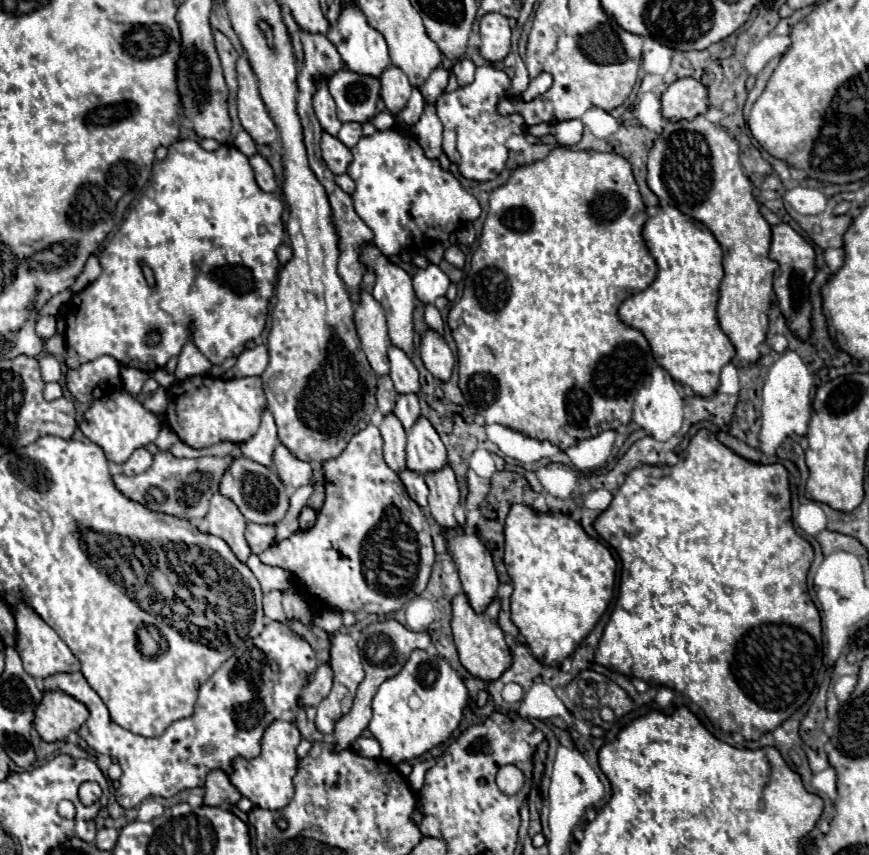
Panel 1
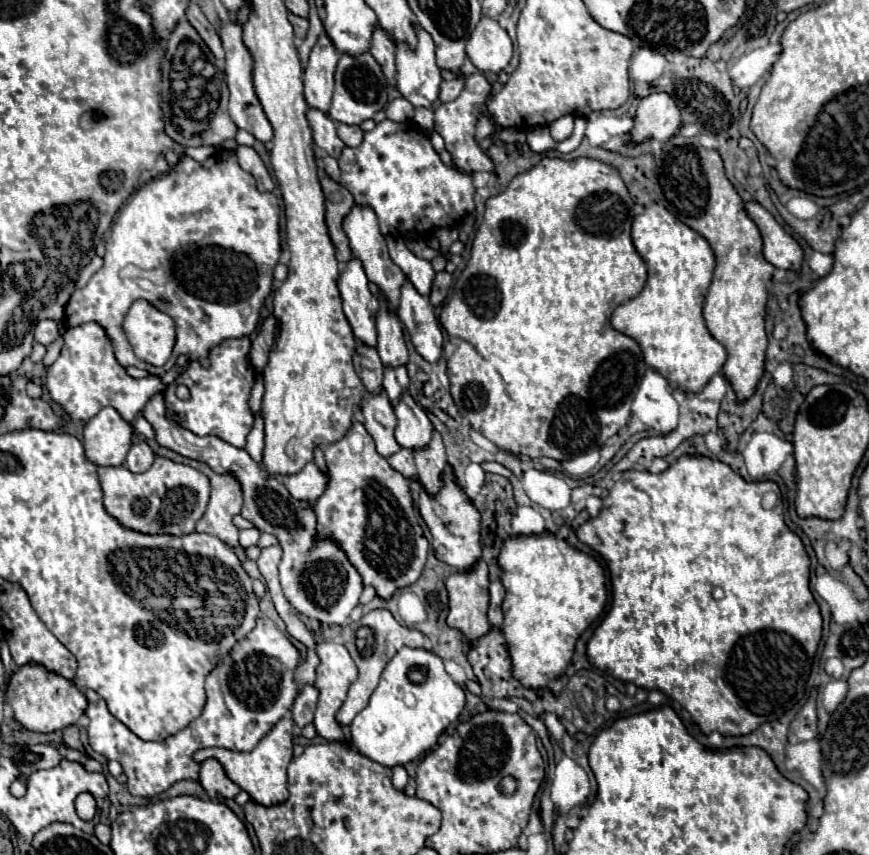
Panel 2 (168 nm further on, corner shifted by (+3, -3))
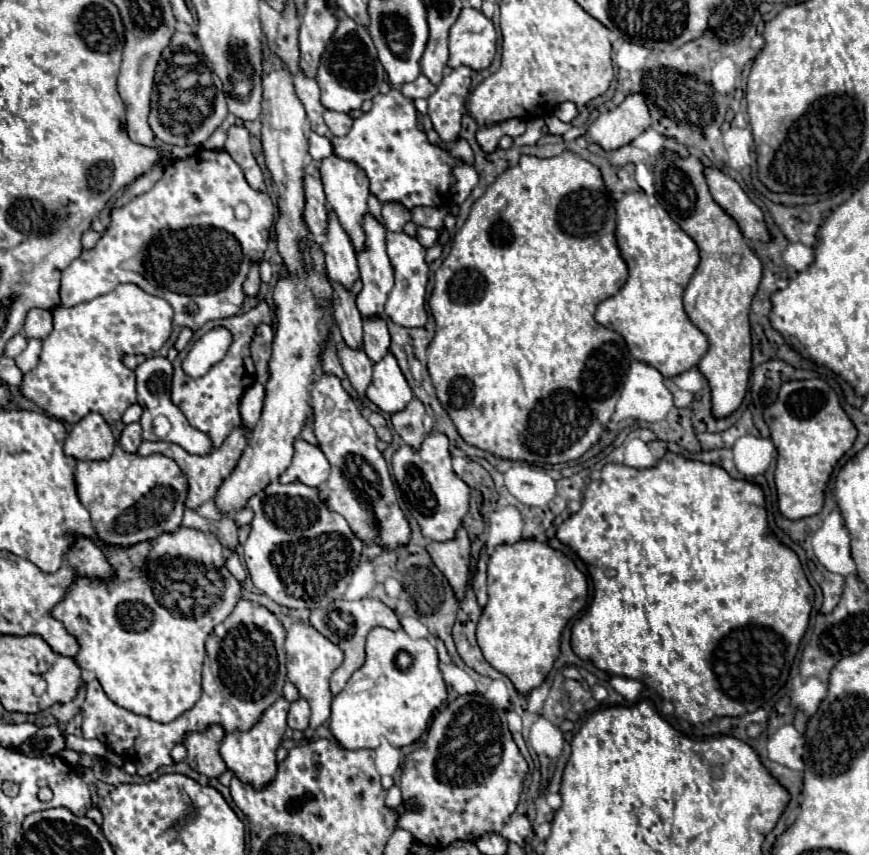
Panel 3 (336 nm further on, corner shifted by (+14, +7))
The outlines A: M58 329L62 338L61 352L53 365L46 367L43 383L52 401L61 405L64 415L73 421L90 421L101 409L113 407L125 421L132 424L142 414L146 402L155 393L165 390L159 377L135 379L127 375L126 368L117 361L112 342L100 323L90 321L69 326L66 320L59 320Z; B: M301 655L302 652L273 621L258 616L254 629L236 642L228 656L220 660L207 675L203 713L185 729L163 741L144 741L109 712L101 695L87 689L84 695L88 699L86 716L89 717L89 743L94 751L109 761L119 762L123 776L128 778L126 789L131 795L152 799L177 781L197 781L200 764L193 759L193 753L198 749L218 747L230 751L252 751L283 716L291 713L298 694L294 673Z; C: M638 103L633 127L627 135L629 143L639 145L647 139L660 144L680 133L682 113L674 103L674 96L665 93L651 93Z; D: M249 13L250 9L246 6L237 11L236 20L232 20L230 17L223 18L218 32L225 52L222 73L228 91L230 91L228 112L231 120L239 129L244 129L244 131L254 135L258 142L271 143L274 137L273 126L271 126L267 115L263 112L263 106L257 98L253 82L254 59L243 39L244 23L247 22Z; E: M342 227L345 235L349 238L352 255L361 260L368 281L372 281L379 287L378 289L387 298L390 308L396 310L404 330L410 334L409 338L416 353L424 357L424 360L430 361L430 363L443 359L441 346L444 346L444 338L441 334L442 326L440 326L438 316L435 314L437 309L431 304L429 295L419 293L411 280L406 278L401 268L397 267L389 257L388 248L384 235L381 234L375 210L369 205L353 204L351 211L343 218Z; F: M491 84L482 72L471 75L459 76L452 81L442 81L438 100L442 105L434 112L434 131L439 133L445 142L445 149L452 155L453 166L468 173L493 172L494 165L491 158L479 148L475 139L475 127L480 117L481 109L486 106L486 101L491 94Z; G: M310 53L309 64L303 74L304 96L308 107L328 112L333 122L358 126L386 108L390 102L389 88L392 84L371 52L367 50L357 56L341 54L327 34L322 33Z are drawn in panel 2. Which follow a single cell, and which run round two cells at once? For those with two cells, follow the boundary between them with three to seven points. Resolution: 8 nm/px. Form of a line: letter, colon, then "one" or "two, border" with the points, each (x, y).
A: one
B: one
C: one
D: one
E: two, border (405, 277), (400, 286), (397, 309)
F: two, border (466, 76), (461, 90), (456, 97), (442, 104)
G: two, border (341, 54), (335, 65), (333, 90), (328, 111)

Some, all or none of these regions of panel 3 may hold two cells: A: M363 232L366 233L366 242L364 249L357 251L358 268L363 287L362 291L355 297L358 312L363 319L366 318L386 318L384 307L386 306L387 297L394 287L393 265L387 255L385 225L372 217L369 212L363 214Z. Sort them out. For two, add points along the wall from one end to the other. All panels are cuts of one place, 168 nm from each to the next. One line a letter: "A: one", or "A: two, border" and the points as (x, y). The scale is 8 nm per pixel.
A: one

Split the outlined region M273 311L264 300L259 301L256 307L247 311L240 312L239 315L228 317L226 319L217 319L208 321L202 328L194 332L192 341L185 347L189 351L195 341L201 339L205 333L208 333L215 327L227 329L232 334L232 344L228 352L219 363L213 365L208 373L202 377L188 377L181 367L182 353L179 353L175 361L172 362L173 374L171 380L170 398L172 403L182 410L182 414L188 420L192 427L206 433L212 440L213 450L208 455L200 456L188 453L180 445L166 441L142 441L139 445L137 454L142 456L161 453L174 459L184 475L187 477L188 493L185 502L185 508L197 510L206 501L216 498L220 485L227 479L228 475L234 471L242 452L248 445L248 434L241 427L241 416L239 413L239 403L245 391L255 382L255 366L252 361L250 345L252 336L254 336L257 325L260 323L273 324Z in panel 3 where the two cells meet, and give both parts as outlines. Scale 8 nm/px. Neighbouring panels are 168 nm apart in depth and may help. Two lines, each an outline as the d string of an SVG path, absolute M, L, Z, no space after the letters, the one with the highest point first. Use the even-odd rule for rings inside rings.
M264 300L259 301L256 307L247 311L240 312L239 315L228 317L226 319L217 319L208 321L202 328L194 332L192 341L185 347L189 351L195 341L201 339L205 333L208 333L215 327L227 329L232 334L232 344L228 352L219 363L213 365L208 373L202 377L188 377L181 367L182 353L179 353L175 361L172 362L173 374L171 380L170 398L172 403L182 410L182 414L188 420L192 427L206 433L212 440L213 448L221 447L222 442L230 435L235 427L241 426L241 416L239 413L239 403L245 391L255 382L255 366L252 361L250 345L252 336L254 336L257 325L260 323L273 324L273 311Z
M239 426L230 432L230 435L222 442L221 447L213 448L212 452L208 453L208 455L200 456L188 453L180 445L166 441L150 442L145 440L139 445L137 454L147 456L154 453L161 453L162 455L166 455L166 457L170 457L170 459L174 459L187 477L188 493L185 508L197 510L206 501L216 498L220 485L234 471L238 461L240 461L242 452L246 448L246 445L248 445L248 438L249 436L245 430Z

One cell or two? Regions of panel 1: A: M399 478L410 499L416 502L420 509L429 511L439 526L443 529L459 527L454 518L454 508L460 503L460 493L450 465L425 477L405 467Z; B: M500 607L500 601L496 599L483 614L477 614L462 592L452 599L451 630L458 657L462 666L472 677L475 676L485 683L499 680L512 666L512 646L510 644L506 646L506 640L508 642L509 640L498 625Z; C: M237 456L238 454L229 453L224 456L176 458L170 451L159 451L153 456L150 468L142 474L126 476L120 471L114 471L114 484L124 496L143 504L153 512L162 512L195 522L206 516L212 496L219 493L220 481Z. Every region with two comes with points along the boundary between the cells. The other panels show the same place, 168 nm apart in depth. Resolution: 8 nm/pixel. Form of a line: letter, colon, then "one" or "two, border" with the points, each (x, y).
A: two, border (425, 477), (425, 484), (428, 488), (427, 510)
B: one
C: one

